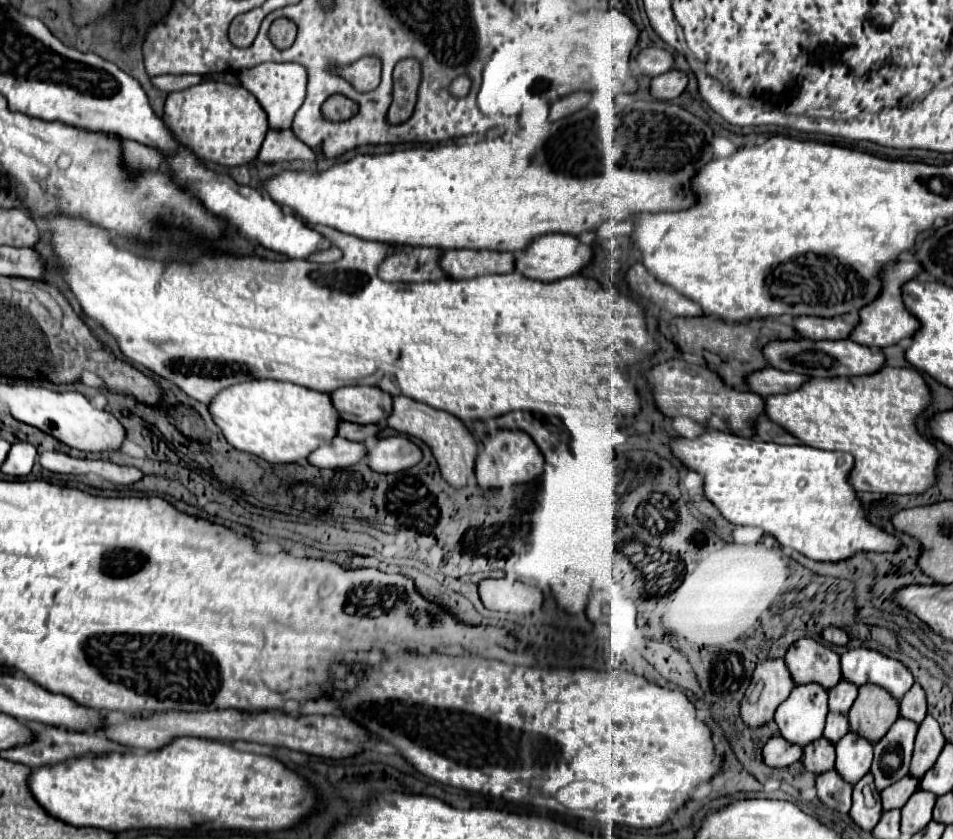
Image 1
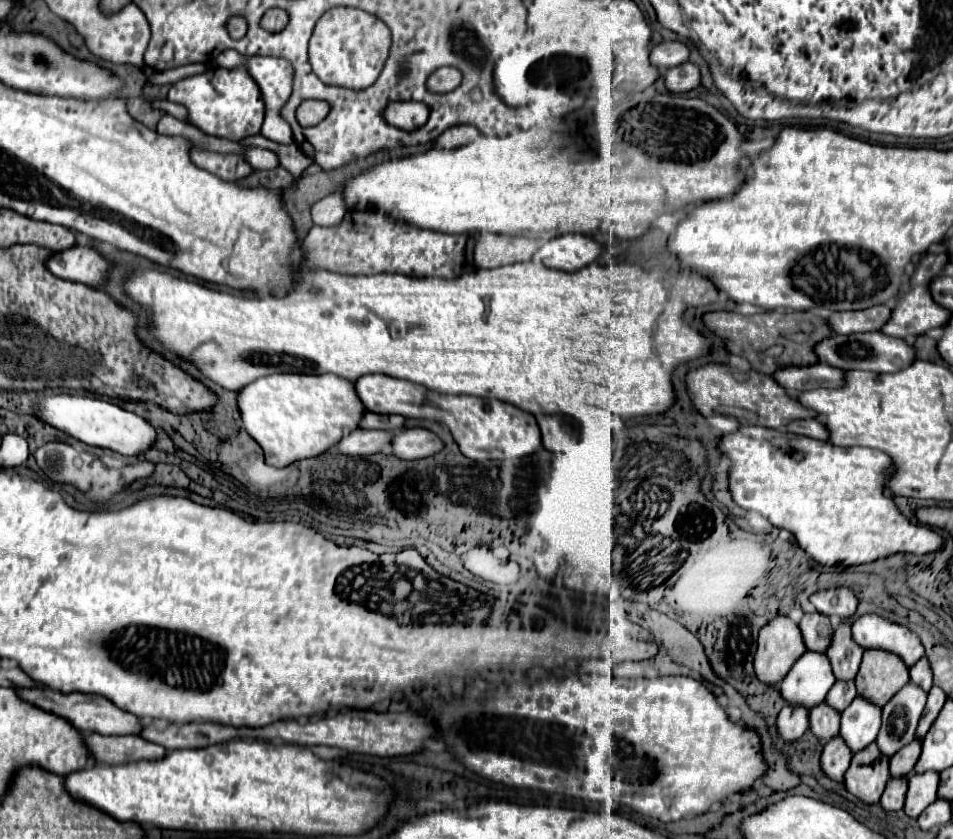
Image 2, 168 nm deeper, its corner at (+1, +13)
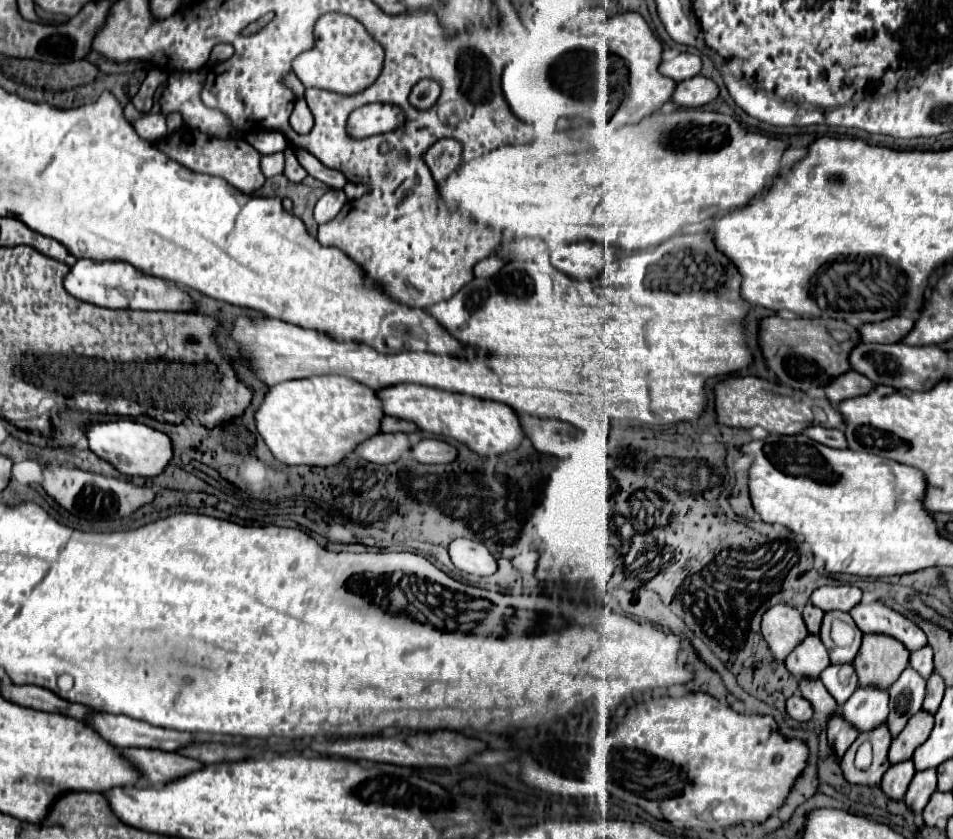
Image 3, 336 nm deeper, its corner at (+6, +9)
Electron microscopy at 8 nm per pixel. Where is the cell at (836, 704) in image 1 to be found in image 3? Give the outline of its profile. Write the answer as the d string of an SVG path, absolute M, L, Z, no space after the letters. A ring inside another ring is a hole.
M827 611L819 637L829 651L831 663L851 663L861 647L863 633L849 613Z

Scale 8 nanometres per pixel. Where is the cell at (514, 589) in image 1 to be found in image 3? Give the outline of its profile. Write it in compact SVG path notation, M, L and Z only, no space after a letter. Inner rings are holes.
M453 539L449 543L449 557L451 557L453 565L465 573L491 575L491 573L495 573L497 563L491 555L481 555L481 553L489 553L489 551L483 551L483 547L485 545L481 545L479 541Z

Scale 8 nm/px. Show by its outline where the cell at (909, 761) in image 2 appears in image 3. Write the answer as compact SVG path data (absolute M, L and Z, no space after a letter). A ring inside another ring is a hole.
M923 709L915 713L915 717L911 717L911 721L905 725L899 737L893 739L891 749L889 749L889 763L895 765L895 763L911 759L915 749L929 737L933 725L935 725L933 715L923 713Z

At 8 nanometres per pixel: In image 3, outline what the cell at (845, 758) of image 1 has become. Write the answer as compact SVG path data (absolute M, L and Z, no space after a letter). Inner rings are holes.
M857 687L845 705L841 705L843 717L859 731L873 729L887 719L889 713L889 689L881 687Z

